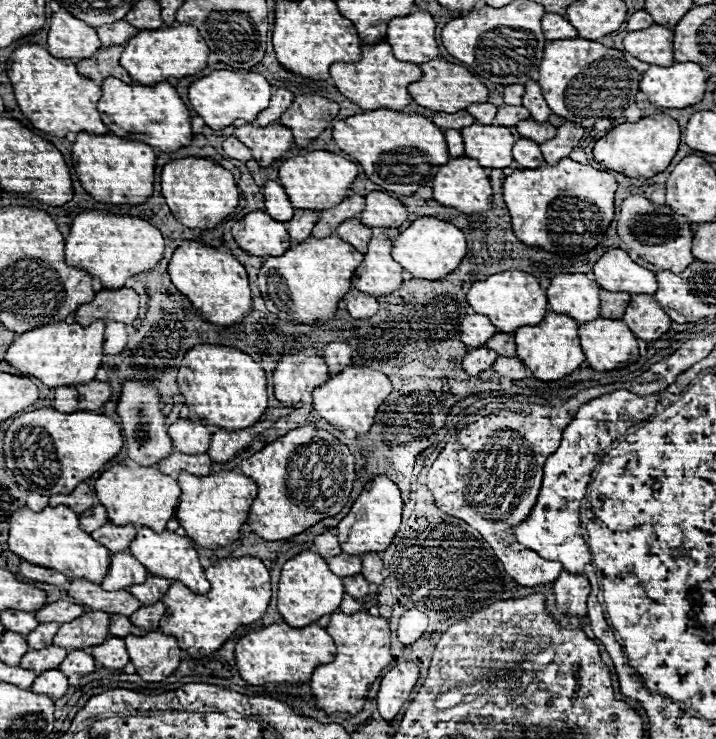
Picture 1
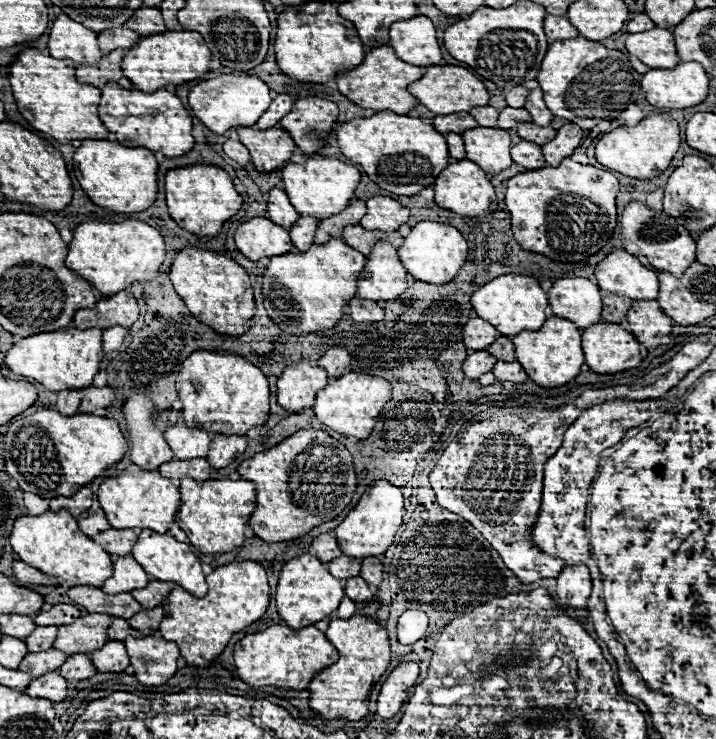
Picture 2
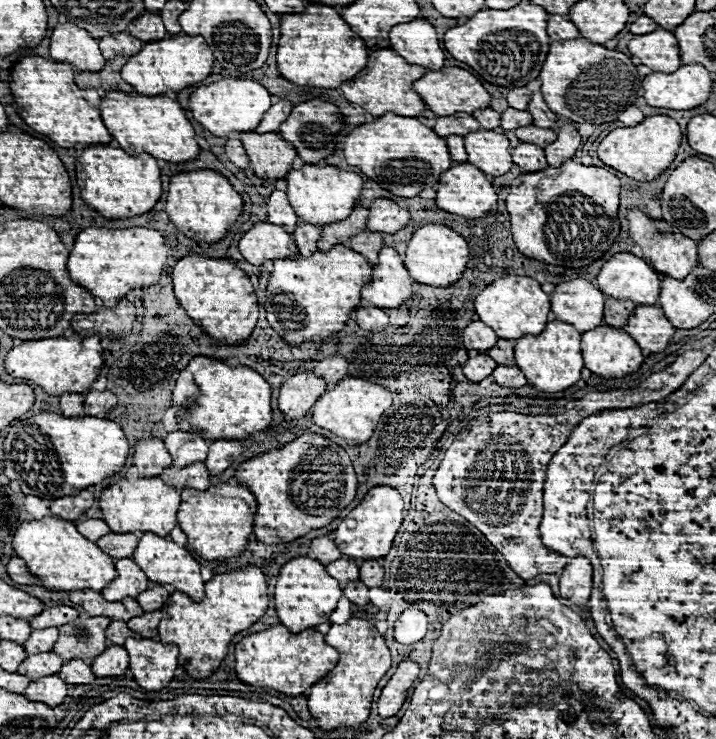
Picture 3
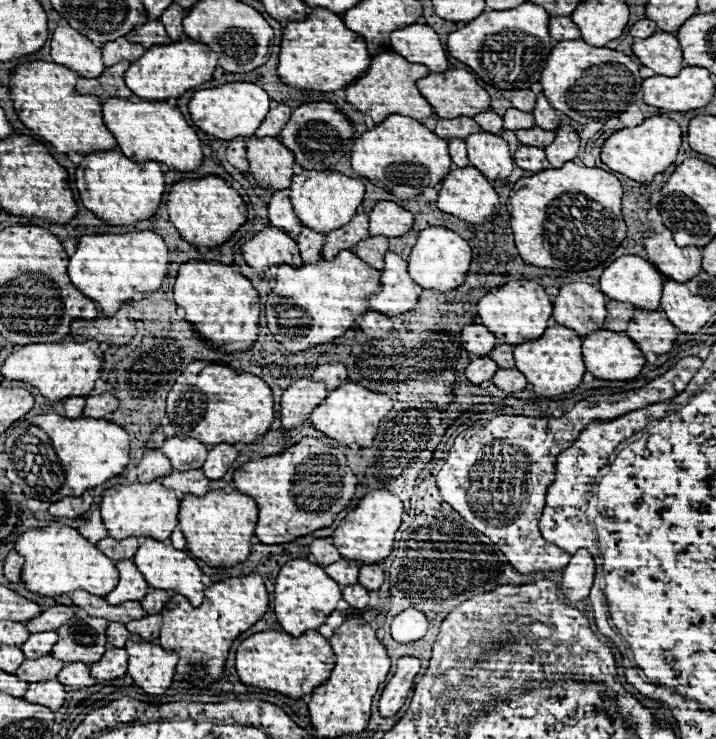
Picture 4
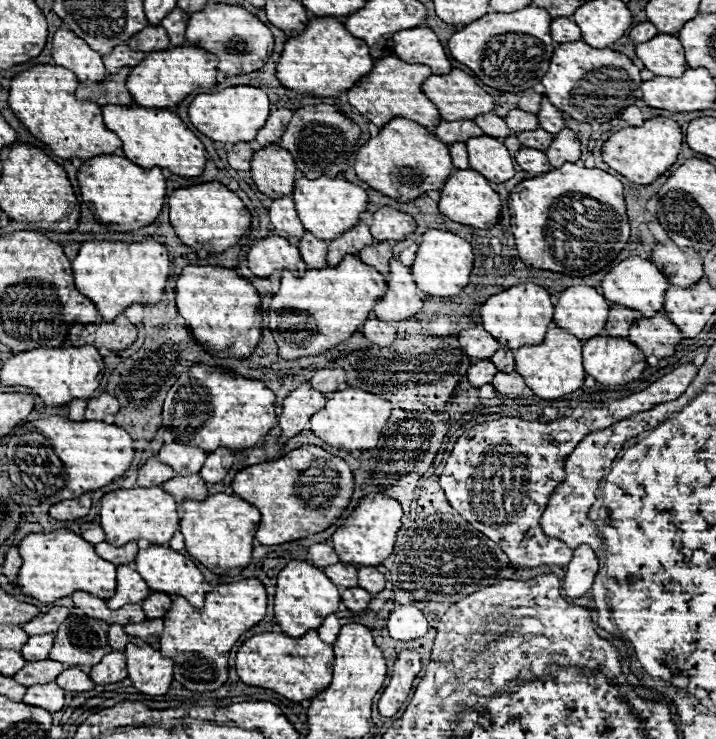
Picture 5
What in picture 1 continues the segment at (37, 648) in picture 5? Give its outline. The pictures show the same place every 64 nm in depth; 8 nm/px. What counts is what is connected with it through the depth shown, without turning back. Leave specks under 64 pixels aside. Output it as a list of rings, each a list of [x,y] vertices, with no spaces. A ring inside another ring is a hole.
[[[48,622],[48,624],[40,624],[38,628],[34,628],[26,640],[28,640],[28,646],[30,648],[46,648],[52,644],[52,638],[54,634],[58,632],[60,624],[58,622]]]

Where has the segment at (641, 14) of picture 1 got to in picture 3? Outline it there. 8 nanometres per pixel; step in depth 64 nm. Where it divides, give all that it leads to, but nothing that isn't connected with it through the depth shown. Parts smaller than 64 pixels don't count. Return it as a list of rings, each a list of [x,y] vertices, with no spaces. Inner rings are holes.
[[[638,16],[636,22],[630,24],[630,32],[632,34],[648,34],[648,32],[654,32],[658,28],[658,24],[654,20],[650,20],[648,16]]]

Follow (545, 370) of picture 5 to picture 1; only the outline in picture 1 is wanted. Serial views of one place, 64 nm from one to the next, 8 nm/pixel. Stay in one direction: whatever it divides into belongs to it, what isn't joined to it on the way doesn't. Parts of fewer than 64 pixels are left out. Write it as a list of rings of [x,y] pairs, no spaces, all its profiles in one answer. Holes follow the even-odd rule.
[[[548,312],[544,320],[536,326],[520,326],[514,332],[516,354],[532,370],[538,380],[560,380],[566,374],[574,372],[584,362],[584,352],[578,342],[578,324],[564,314]]]

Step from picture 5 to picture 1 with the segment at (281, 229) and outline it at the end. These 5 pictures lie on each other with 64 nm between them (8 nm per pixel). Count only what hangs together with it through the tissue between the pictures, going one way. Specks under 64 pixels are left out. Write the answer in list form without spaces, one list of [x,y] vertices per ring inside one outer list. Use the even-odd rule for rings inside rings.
[[[268,180],[264,186],[262,186],[262,192],[264,192],[264,198],[266,198],[266,212],[274,218],[274,220],[280,220],[280,222],[288,222],[292,216],[294,216],[294,208],[284,192],[284,188],[274,182],[274,180]]]

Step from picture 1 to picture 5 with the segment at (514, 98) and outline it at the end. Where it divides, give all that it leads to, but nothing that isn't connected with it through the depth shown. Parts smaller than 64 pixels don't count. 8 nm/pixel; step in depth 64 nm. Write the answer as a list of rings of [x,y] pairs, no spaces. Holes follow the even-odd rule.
[[[532,88],[524,90],[518,98],[518,108],[524,110],[524,112],[532,112],[536,114],[538,108],[540,108],[540,100],[542,100],[542,94],[536,94]]]

